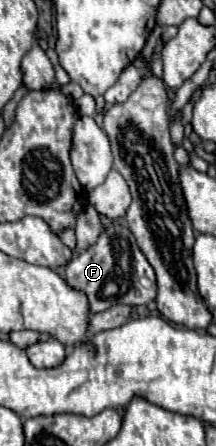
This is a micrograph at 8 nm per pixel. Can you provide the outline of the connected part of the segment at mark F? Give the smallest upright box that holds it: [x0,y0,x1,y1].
[65,225,156,313]

